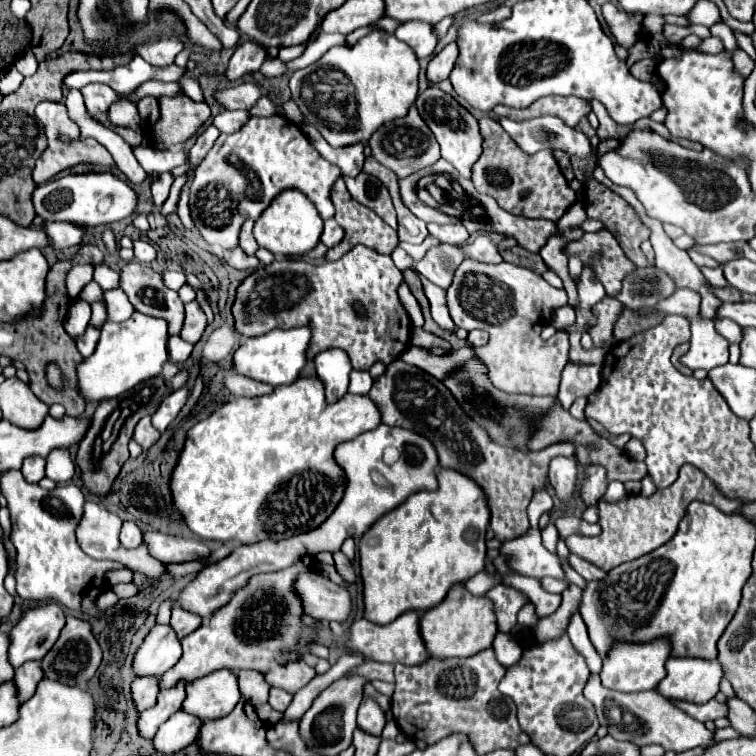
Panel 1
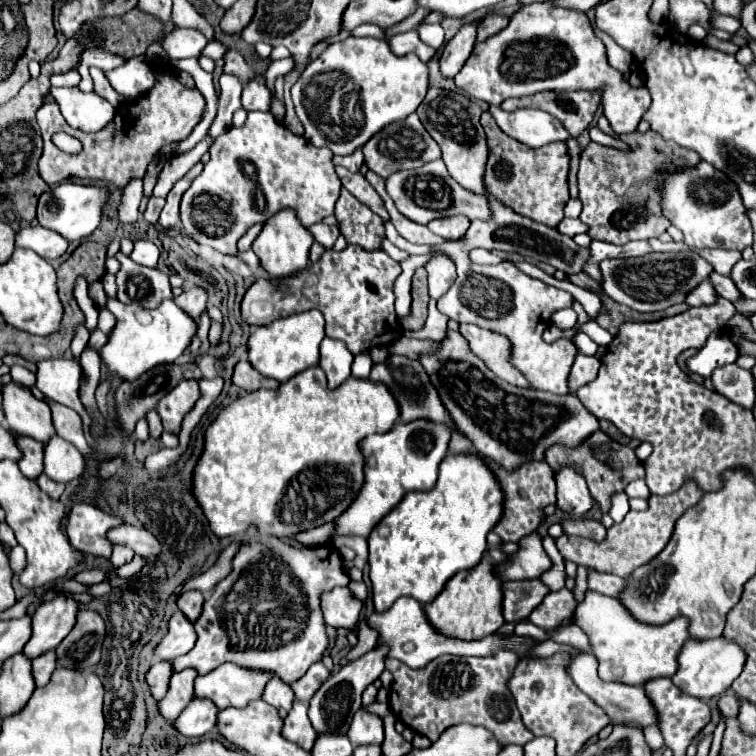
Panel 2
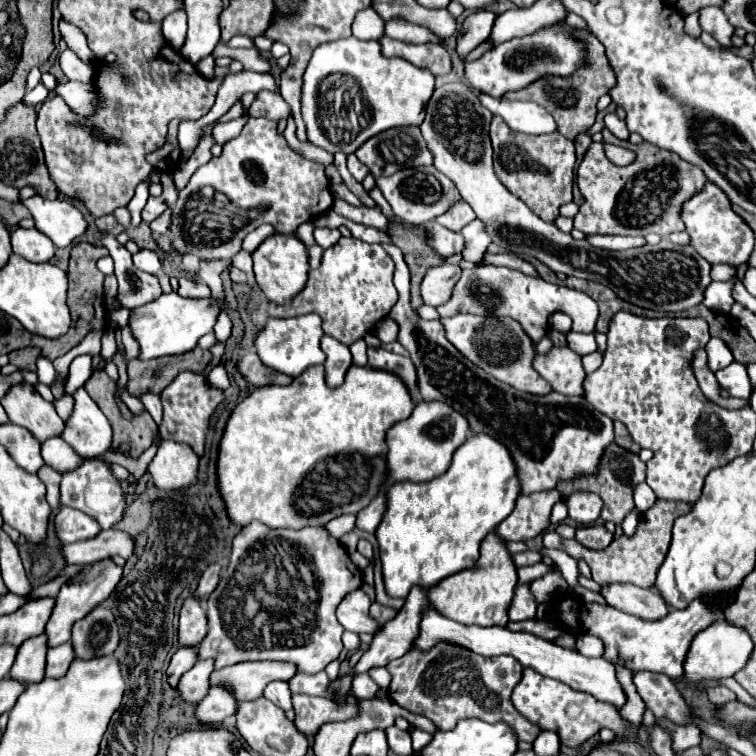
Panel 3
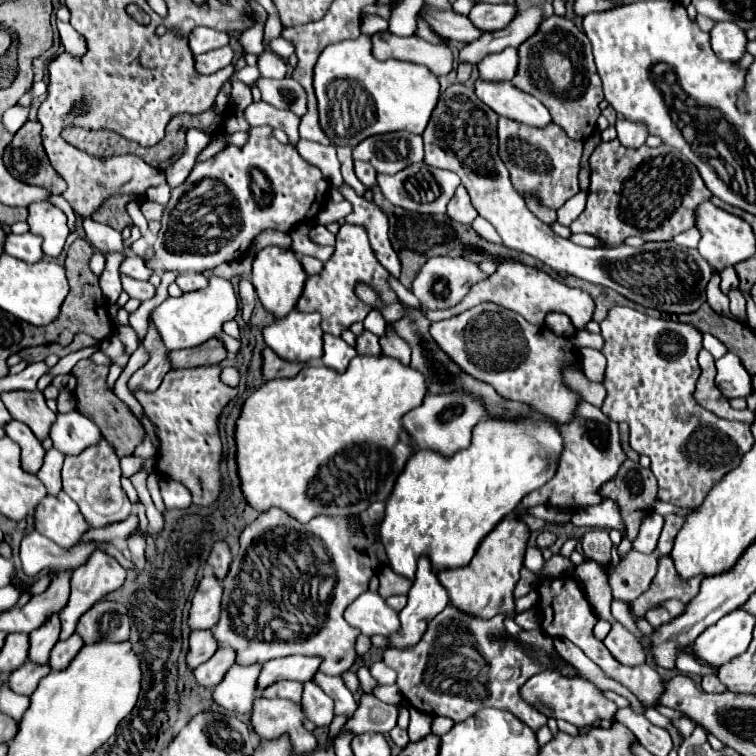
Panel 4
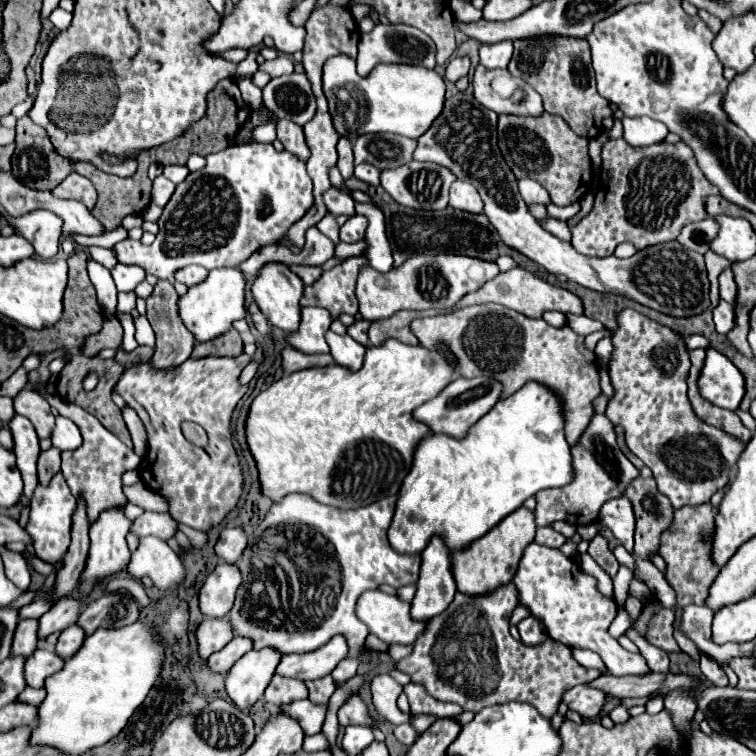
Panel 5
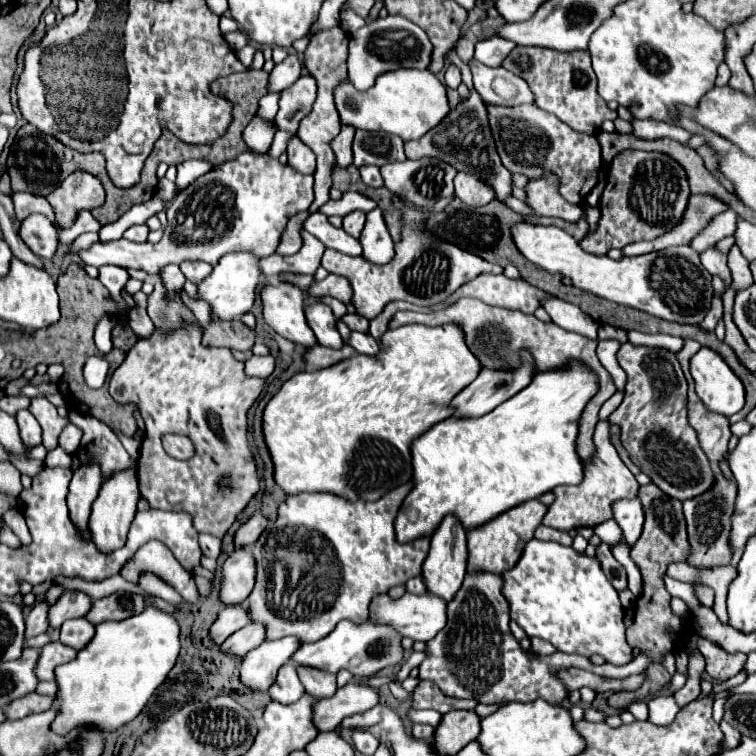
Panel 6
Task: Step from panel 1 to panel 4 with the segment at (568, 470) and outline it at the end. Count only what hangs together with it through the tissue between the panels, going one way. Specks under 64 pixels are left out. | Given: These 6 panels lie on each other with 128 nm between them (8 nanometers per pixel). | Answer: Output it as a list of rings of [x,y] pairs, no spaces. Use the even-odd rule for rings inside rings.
[[[602,500],[600,504],[580,508],[580,512],[574,512],[574,516],[572,516],[572,524],[574,526],[588,526],[588,528],[592,528],[592,526],[596,526],[596,528],[616,528],[616,530],[622,532],[622,536],[626,536],[618,506],[612,500]]]

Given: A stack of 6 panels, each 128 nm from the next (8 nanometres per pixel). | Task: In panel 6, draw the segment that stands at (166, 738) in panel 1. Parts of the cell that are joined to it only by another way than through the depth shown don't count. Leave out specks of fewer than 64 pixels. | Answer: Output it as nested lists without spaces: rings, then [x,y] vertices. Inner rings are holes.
[[[286,636],[280,640],[266,640],[252,652],[242,658],[240,664],[240,682],[248,690],[264,692],[276,680],[278,668],[284,666],[290,656],[298,650],[298,640],[294,636]]]

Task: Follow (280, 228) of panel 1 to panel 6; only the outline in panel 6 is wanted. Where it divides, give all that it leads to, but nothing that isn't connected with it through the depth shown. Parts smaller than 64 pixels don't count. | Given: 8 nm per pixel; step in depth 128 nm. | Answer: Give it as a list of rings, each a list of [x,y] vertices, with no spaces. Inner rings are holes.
[[[280,282],[276,286],[268,284],[260,290],[260,298],[262,298],[262,306],[264,306],[264,320],[276,334],[280,334],[296,344],[302,344],[302,346],[316,344],[316,336],[304,318],[304,296],[298,286],[288,284],[288,282]]]

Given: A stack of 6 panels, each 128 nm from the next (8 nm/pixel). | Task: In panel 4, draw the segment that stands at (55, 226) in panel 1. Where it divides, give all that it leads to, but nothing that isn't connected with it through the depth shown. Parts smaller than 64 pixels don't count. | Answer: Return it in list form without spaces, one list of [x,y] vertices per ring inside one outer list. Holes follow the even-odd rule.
[[[26,232],[26,234],[8,234],[8,240],[4,244],[4,252],[24,260],[24,262],[40,262],[44,258],[42,252],[42,240],[40,236]]]

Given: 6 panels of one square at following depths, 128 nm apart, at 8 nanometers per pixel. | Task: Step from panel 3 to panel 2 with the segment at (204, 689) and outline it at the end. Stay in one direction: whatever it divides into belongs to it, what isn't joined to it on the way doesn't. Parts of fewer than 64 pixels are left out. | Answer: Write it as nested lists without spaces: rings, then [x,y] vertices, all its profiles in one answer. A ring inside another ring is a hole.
[[[186,668],[186,670],[176,672],[172,676],[166,696],[158,702],[158,712],[162,714],[164,720],[168,720],[168,722],[176,720],[176,716],[194,698],[192,696],[192,692],[194,692],[194,678],[196,678],[196,670],[192,670],[192,668]]]

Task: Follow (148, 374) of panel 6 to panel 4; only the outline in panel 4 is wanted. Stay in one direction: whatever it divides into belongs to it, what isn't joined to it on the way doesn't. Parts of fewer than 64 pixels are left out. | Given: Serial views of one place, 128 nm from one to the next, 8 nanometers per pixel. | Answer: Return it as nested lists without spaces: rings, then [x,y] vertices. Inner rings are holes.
[[[200,366],[188,370],[174,370],[164,376],[160,388],[152,394],[138,392],[136,398],[144,412],[156,422],[162,448],[158,452],[156,472],[168,474],[184,482],[192,492],[192,502],[208,506],[218,498],[220,490],[220,452],[222,442],[218,434],[218,416],[222,408],[238,394],[236,388],[220,380],[220,366]]]

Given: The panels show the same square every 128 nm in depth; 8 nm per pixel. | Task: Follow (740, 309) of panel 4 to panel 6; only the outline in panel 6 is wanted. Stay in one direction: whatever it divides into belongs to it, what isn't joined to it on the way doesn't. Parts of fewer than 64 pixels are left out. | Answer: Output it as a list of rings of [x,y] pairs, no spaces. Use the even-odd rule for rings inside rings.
[[[708,248],[708,250],[704,250],[704,252],[700,254],[700,258],[702,258],[704,268],[706,268],[710,274],[720,276],[720,278],[724,280],[726,288],[730,288],[730,286],[732,286],[730,268],[728,268],[728,264],[726,264],[726,256],[724,256],[722,252],[718,252],[716,248]]]

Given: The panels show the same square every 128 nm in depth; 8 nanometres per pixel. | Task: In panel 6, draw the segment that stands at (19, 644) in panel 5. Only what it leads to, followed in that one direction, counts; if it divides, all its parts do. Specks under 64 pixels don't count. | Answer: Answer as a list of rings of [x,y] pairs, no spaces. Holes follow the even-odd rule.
[[[38,602],[38,604],[32,606],[32,610],[26,616],[26,632],[24,632],[26,640],[48,630],[46,614],[48,614],[48,604],[46,602]]]

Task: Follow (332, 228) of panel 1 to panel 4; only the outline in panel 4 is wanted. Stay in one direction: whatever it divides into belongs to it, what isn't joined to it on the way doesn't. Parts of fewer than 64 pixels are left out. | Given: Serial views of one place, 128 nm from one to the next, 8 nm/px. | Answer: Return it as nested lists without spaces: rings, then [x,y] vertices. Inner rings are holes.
[[[316,224],[316,226],[310,230],[310,238],[312,238],[314,242],[318,242],[318,244],[328,244],[328,246],[332,246],[336,236],[334,236],[326,226]]]

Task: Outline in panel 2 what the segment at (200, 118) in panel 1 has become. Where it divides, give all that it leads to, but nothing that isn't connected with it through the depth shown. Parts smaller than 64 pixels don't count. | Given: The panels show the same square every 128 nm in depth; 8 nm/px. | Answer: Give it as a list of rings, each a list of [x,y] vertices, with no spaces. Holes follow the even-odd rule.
[[[154,64],[154,68],[156,68],[156,84],[144,94],[144,98],[124,102],[116,112],[114,124],[106,126],[100,132],[88,134],[88,132],[74,130],[62,118],[56,102],[42,104],[42,108],[36,112],[36,120],[44,138],[44,154],[40,158],[38,170],[42,180],[46,180],[48,186],[54,186],[70,176],[78,176],[78,178],[100,178],[110,182],[112,186],[124,188],[130,178],[144,176],[146,166],[162,150],[162,146],[170,146],[178,140],[188,138],[188,134],[194,130],[194,126],[202,118],[202,110],[206,106],[204,96],[198,90],[190,90],[182,86],[174,78],[172,70],[168,70],[168,64]],[[56,130],[64,130],[76,136],[84,144],[82,152],[74,156],[60,152],[50,140],[50,136]]]

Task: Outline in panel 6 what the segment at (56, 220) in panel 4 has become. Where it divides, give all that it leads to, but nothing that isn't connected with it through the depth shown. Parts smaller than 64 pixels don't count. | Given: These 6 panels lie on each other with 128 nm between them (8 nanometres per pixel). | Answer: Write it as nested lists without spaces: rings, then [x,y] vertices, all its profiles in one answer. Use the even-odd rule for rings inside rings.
[[[28,216],[20,226],[20,238],[40,258],[52,258],[58,248],[56,228],[46,216]]]

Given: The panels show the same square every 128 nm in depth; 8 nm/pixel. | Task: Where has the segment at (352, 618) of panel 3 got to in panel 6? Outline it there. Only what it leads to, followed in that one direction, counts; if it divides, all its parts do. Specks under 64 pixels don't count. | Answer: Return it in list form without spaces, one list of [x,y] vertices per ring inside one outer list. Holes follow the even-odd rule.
[[[380,594],[380,596],[372,598],[368,618],[370,618],[372,624],[392,626],[392,630],[400,632],[402,638],[412,638],[412,640],[428,642],[446,626],[446,602],[440,600],[438,596],[432,596],[432,594],[424,594],[424,596],[404,594],[398,600],[390,598],[388,594]]]

